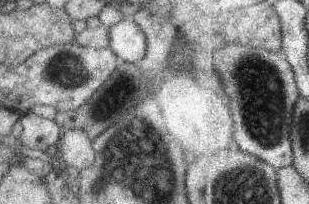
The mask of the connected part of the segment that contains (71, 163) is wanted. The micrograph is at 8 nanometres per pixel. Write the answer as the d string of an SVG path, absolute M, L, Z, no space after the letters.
M68 130L62 134L58 147L62 151L68 170L77 173L94 163L95 151L92 142L87 133L82 130Z

